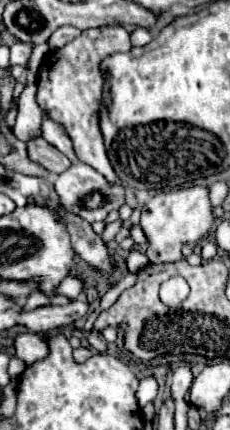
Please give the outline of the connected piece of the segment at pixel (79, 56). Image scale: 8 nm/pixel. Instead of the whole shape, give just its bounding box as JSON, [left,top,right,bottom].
[35,24,139,208]

